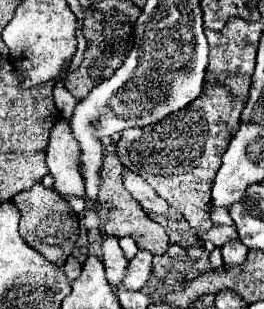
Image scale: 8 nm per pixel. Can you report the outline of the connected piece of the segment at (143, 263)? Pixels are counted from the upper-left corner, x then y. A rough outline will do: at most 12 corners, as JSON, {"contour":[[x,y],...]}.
{"contour":[[139,250],[129,262],[123,284],[141,290],[149,280],[151,252]]}

